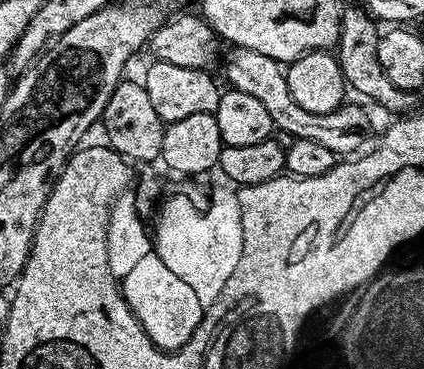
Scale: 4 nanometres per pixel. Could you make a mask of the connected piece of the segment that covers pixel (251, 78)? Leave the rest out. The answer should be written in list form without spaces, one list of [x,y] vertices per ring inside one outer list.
[[[231,47],[226,53],[227,62],[223,65],[224,71],[227,72],[226,84],[237,91],[254,95],[268,109],[269,119],[273,119],[276,130],[289,131],[289,135],[295,138],[313,139],[316,143],[329,147],[329,151],[337,155],[355,155],[364,148],[363,140],[369,133],[369,126],[362,104],[359,106],[344,103],[328,113],[305,111],[305,107],[301,107],[301,103],[293,99],[284,66],[280,62],[269,59],[269,55],[260,55],[258,51],[248,49]]]

